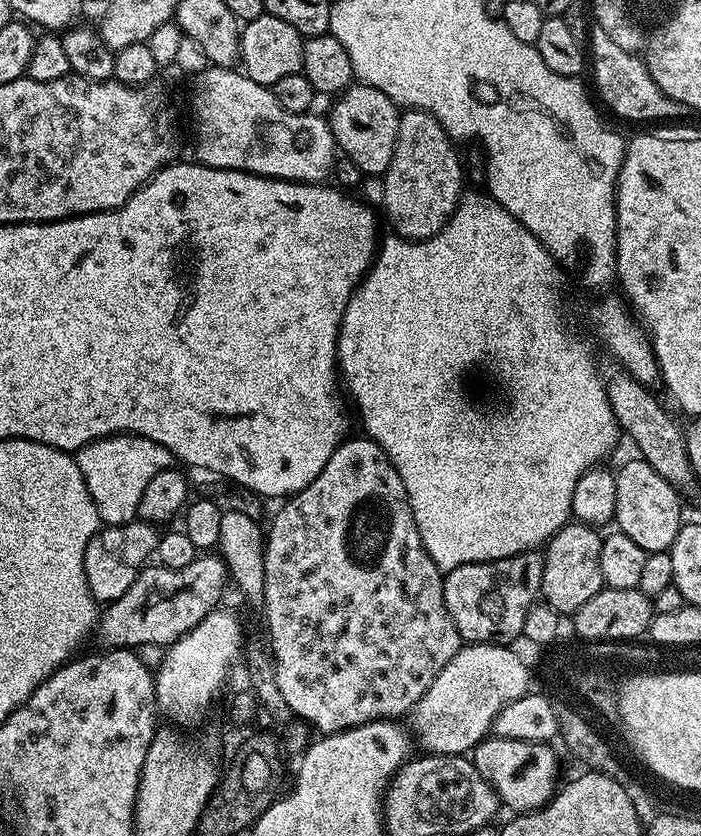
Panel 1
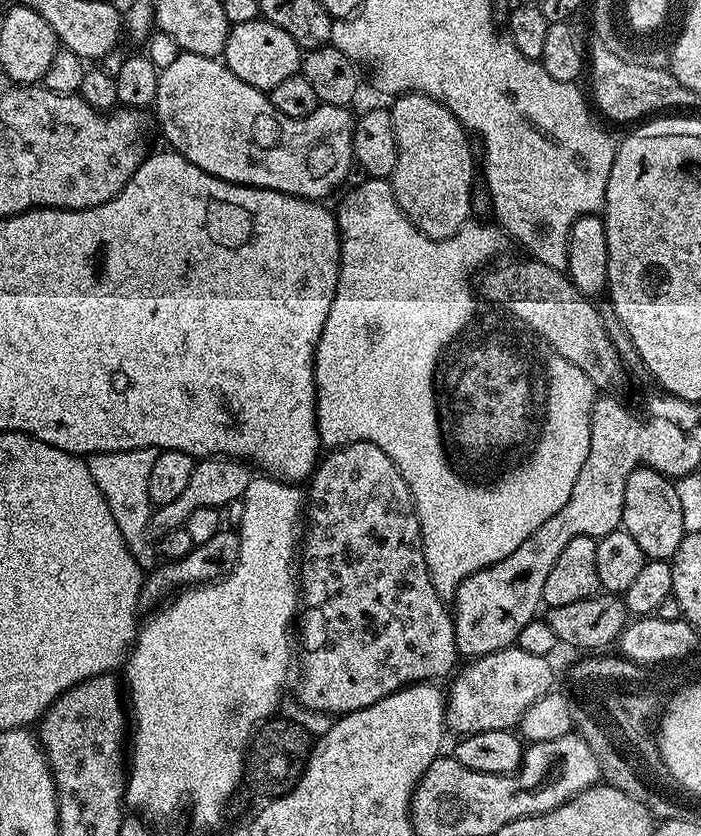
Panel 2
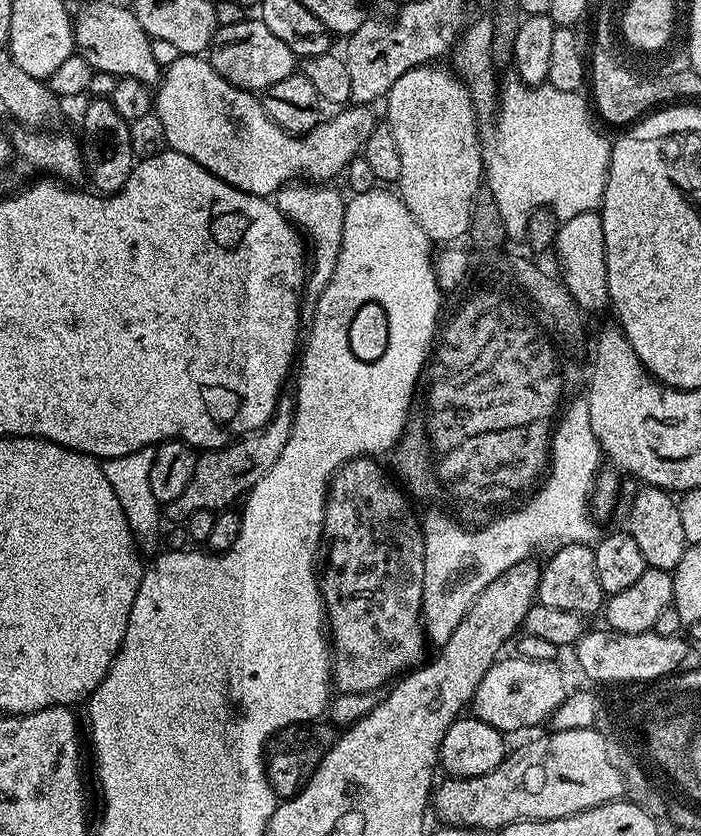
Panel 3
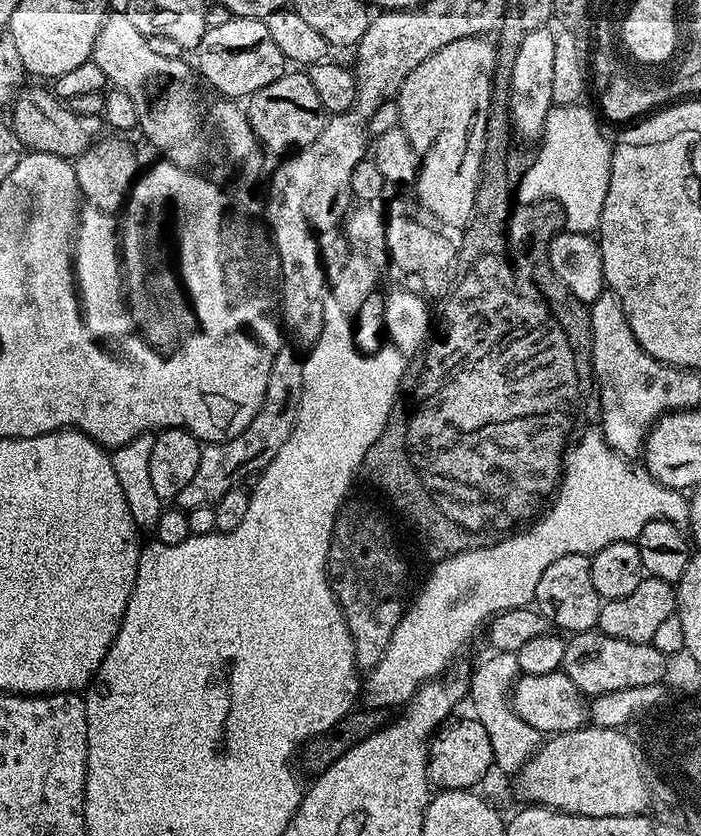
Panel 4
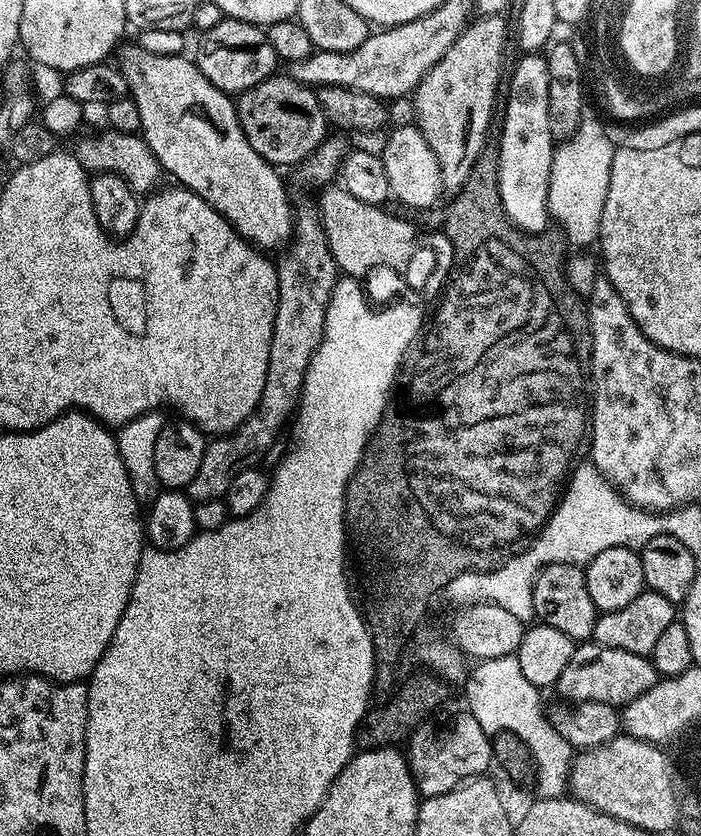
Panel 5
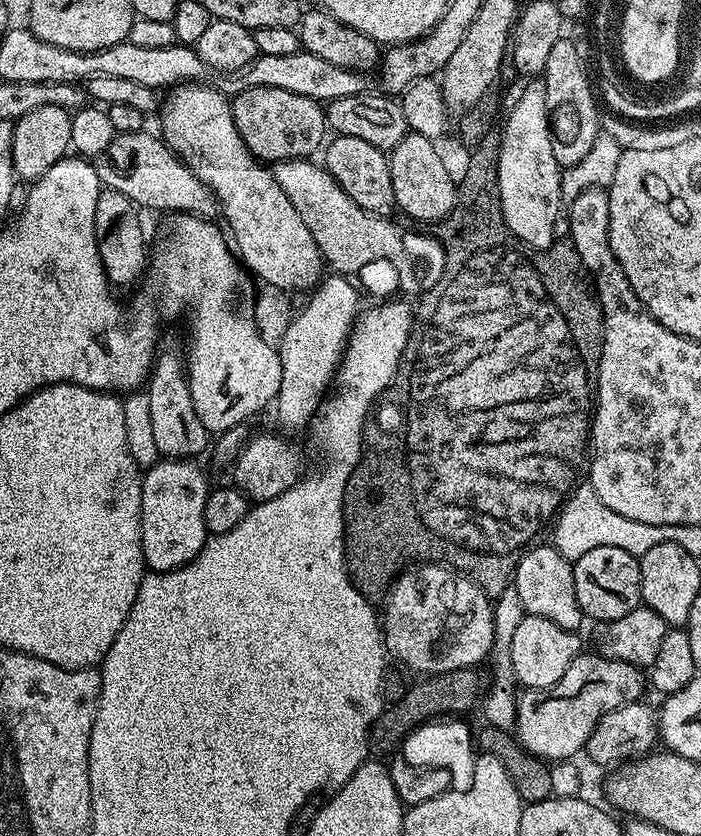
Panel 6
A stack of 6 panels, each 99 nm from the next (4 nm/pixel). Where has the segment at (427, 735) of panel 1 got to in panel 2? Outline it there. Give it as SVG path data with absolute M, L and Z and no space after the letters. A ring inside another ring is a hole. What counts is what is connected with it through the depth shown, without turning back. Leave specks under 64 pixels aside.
M515 646L499 648L485 656L475 657L455 673L456 681L446 692L446 724L461 737L486 730L512 730L520 720L553 687L549 657L526 654Z

